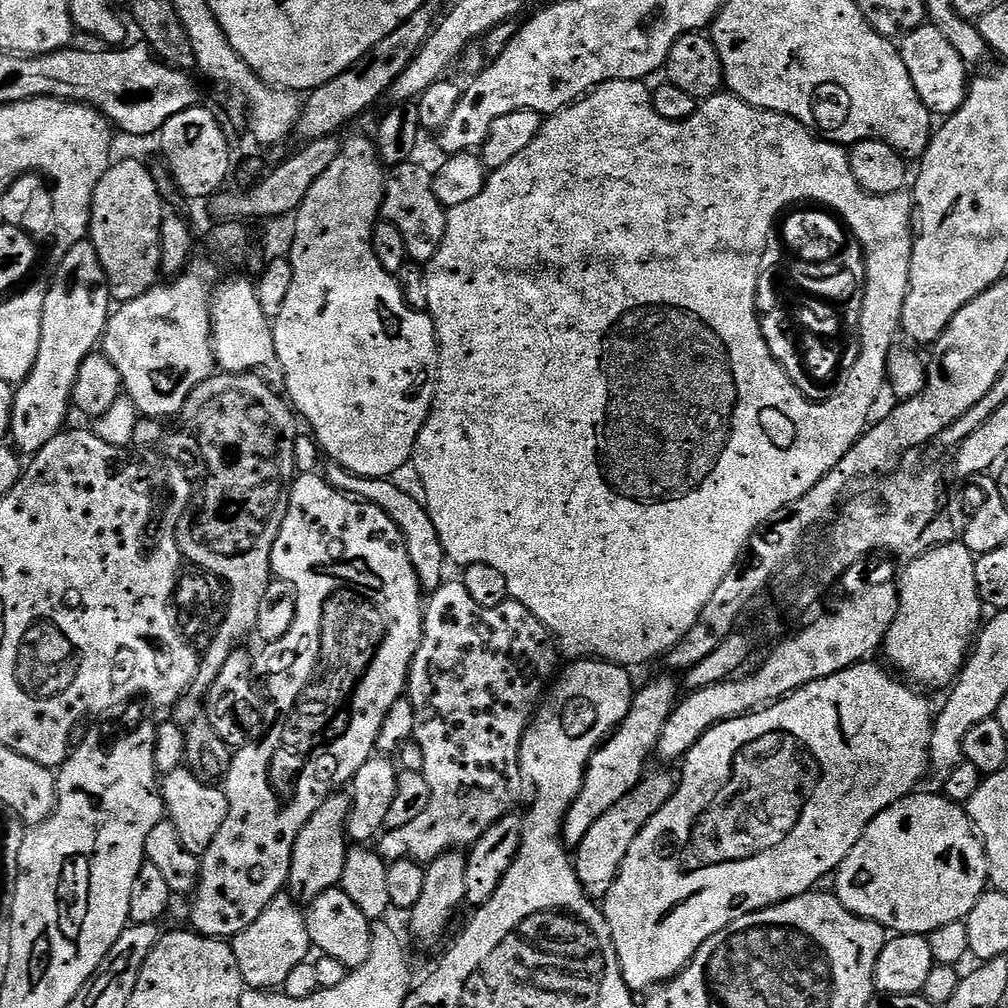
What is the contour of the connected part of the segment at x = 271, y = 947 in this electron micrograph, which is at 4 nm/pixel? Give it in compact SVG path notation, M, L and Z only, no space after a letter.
M287 894L274 897L260 917L249 928L231 937L230 943L245 985L252 990L283 989L294 966L305 963L309 959L308 952L313 951L305 913Z

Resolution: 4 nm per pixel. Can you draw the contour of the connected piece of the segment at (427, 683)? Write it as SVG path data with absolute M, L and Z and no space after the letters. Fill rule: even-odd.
M451 580L427 597L422 642L412 660L406 689L407 699L414 706L412 734L415 744L422 746L422 775L430 788L430 802L410 826L393 828L379 837L378 851L388 862L414 860L427 866L442 854L464 850L478 842L486 830L515 809L512 807L519 802L520 791L526 788L520 774L524 731L557 675L556 641L526 606L511 598L502 606L478 606L464 583Z

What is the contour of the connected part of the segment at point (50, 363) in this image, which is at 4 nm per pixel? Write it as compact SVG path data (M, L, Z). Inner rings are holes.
M91 239L79 240L74 246L70 246L66 258L59 260L56 265L56 273L42 306L42 334L38 358L34 362L32 373L16 388L10 440L21 453L35 454L42 450L42 446L46 446L46 442L50 442L50 438L57 436L65 427L64 419L72 408L72 391L74 378L78 378L78 366L82 366L82 362L97 351L98 345L104 339L104 328L113 308L112 291L108 288L108 279L102 270L98 250L92 245Z

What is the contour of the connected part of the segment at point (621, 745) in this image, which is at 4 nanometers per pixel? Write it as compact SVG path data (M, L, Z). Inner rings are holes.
M660 676L652 680L644 689L637 691L632 697L632 709L616 729L601 743L588 760L588 768L584 772L582 790L574 798L570 810L564 819L562 840L565 845L575 846L586 838L590 826L610 810L631 788L636 787L646 775L644 767L648 759L657 751L660 735L678 703L676 684L668 676Z

